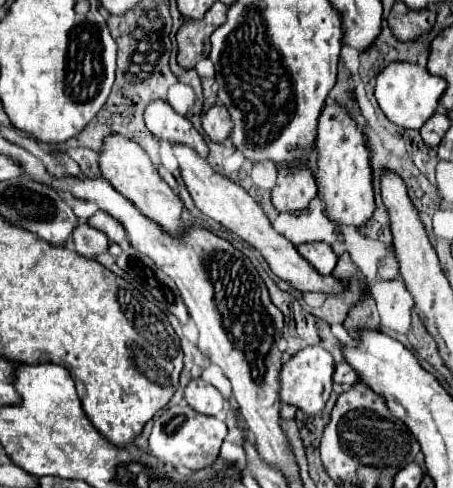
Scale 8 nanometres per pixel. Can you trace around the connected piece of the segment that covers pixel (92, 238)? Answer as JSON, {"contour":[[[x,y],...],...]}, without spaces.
{"contour":[[[78,225],[74,229],[72,243],[74,249],[84,257],[96,257],[108,249],[108,237],[90,225]]]}

